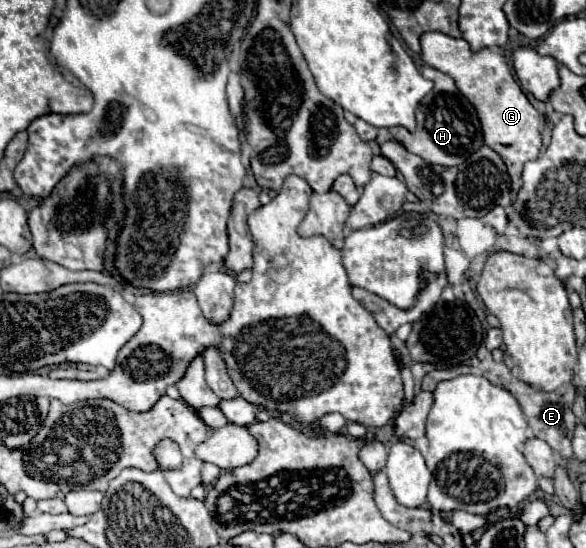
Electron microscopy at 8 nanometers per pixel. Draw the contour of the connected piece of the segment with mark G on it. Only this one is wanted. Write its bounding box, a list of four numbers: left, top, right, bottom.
[420,31,542,195]

